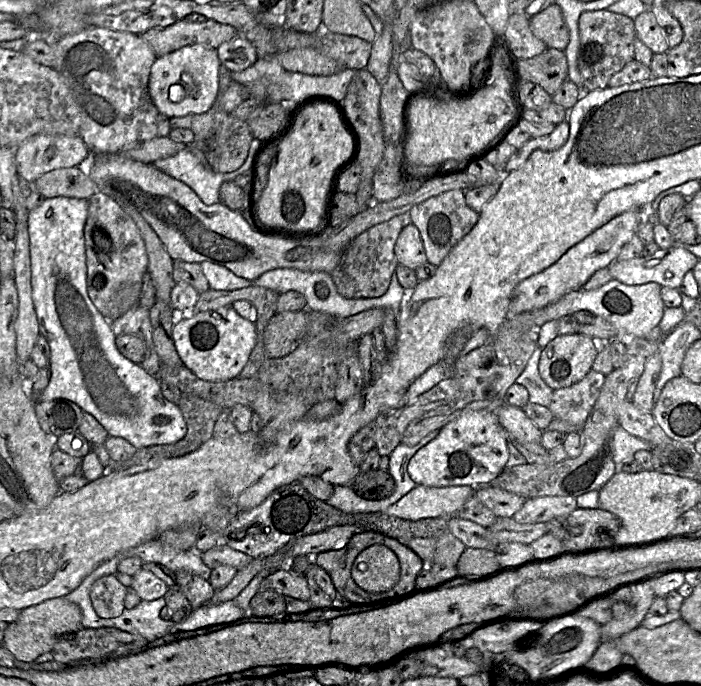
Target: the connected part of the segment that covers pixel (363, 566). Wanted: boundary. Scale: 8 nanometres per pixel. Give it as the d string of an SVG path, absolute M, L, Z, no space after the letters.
M382 544L371 545L356 557L351 568L351 576L366 592L386 592L399 580L399 559L390 548Z

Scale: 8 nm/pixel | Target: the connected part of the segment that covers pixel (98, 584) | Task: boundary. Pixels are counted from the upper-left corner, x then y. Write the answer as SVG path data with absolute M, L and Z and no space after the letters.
M116 574L99 578L92 586L90 599L92 606L101 618L119 617L125 609L127 588L118 580Z

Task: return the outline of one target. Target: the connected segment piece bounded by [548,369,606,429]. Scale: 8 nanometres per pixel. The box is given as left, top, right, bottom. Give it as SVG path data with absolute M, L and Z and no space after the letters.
M591 369L582 380L572 386L554 390L548 407L549 410L555 418L564 420L576 428L582 429L599 398L605 377L604 374Z

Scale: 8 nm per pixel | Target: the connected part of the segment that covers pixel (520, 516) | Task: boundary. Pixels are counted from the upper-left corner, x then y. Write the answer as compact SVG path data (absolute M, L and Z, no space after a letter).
M543 496L526 499L522 508L512 518L521 524L546 523L577 509L573 496Z

